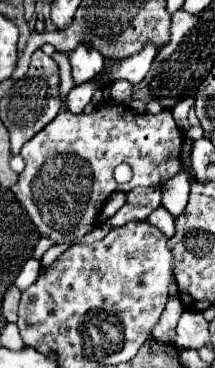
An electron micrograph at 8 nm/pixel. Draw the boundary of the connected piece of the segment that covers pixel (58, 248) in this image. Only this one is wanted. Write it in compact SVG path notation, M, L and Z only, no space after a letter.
M67 243L67 245L53 245L43 257L41 257L41 267L47 267L47 265L51 265L69 245L73 245L73 243Z

